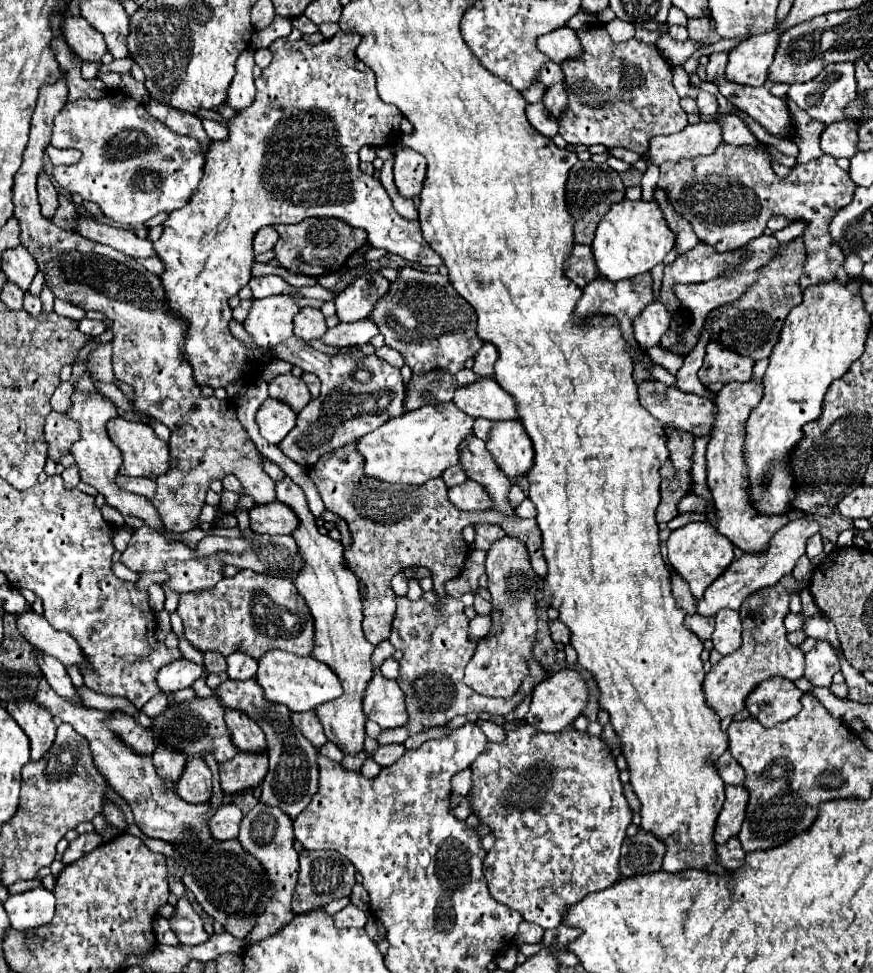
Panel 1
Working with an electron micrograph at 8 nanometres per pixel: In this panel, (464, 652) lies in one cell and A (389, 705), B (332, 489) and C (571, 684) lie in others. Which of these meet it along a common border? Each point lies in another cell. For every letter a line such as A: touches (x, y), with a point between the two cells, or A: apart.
A: touches (405, 708)
B: touches (392, 617)
C: touches (536, 685)

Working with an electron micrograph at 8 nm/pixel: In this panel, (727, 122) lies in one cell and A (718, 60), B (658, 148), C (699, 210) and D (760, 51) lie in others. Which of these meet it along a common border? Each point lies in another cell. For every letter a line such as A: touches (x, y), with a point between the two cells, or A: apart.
A: apart
B: touches (720, 128)
C: touches (740, 144)
D: apart

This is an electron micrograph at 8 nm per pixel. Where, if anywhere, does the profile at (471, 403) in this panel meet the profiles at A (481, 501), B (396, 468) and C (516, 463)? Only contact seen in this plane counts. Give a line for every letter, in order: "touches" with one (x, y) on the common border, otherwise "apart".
A: apart
B: touches (462, 410)
C: touches (504, 419)

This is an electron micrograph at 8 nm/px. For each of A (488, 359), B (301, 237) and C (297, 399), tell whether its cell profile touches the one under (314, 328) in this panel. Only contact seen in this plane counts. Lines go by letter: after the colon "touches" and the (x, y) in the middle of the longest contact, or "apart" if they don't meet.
A: apart
B: apart
C: apart

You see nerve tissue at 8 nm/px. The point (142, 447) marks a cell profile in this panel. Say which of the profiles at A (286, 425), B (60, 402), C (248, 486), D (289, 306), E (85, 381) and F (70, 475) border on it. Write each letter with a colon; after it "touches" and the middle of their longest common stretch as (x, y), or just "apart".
A: apart
B: apart
C: touches (169, 462)
D: apart
E: touches (114, 443)
F: apart

